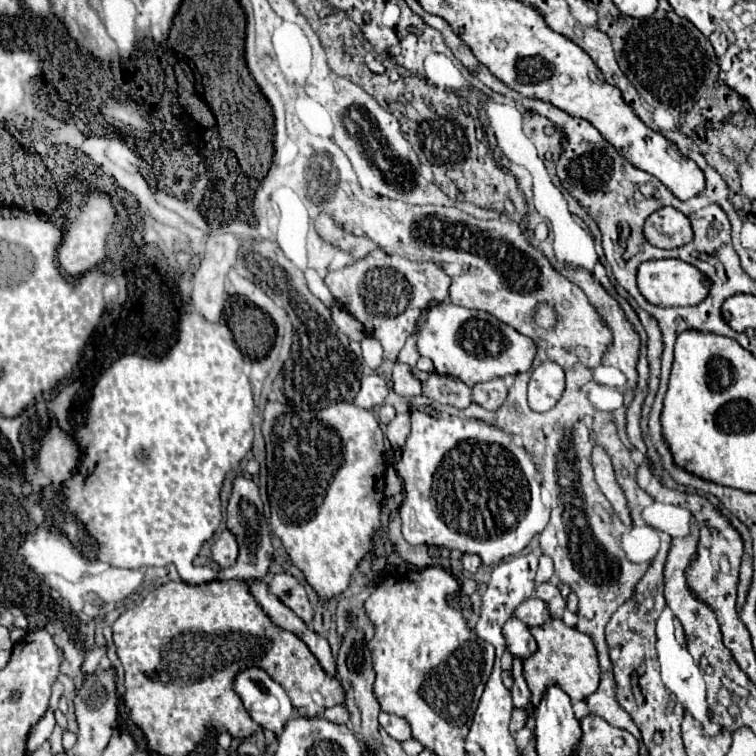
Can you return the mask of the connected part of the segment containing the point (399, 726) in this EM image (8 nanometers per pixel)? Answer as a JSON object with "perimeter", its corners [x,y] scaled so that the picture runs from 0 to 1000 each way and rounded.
{"perimeter":[[[505,940],[503,943],[503,959],[508,962],[508,967],[521,975],[524,980],[537,980],[545,975],[545,964],[542,964],[542,956],[534,951],[534,948],[526,948],[521,943],[511,943]]]}

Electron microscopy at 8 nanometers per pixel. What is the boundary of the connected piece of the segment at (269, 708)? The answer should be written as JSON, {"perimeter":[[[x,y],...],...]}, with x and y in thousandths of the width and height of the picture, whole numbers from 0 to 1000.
{"perimeter":[[[325,882],[310,896],[310,914],[320,925],[323,938],[349,964],[370,970],[389,946],[389,935],[378,914],[347,885]]]}

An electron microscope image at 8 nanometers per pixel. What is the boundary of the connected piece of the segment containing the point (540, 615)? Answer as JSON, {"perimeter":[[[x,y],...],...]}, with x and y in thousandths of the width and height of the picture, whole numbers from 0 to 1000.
{"perimeter":[[[704,790],[698,792],[696,798],[685,800],[685,808],[680,811],[680,816],[688,816],[696,827],[701,829],[709,829],[709,827],[717,827],[722,824],[725,819],[730,819],[728,813],[728,806],[725,806],[725,798],[712,792],[712,790]]]}

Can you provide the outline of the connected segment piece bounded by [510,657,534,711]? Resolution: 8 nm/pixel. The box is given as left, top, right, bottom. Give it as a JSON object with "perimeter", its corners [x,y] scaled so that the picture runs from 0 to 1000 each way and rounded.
{"perimeter":[[[680,869],[680,880],[677,880],[677,893],[680,893],[680,906],[677,906],[677,925],[680,925],[680,935],[693,935],[696,940],[704,940],[706,935],[701,935],[701,914],[698,906],[693,901],[693,890],[690,890],[690,872]]]}

